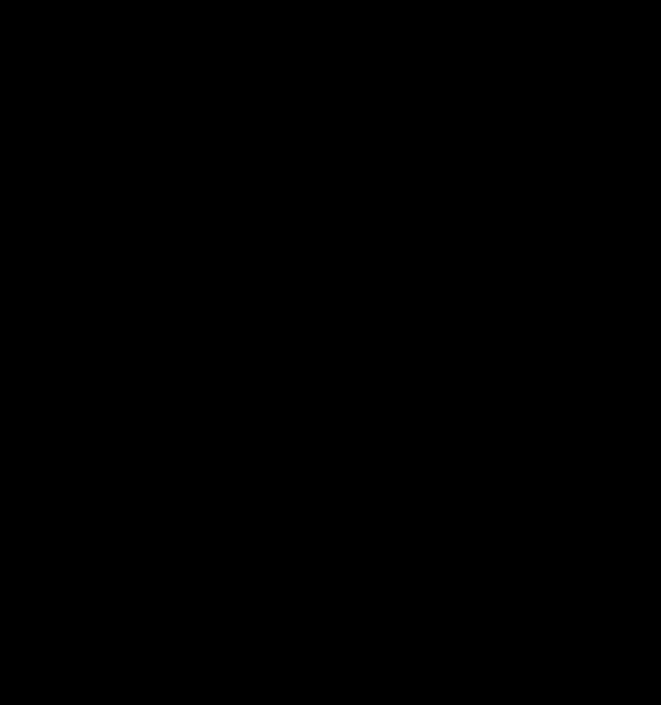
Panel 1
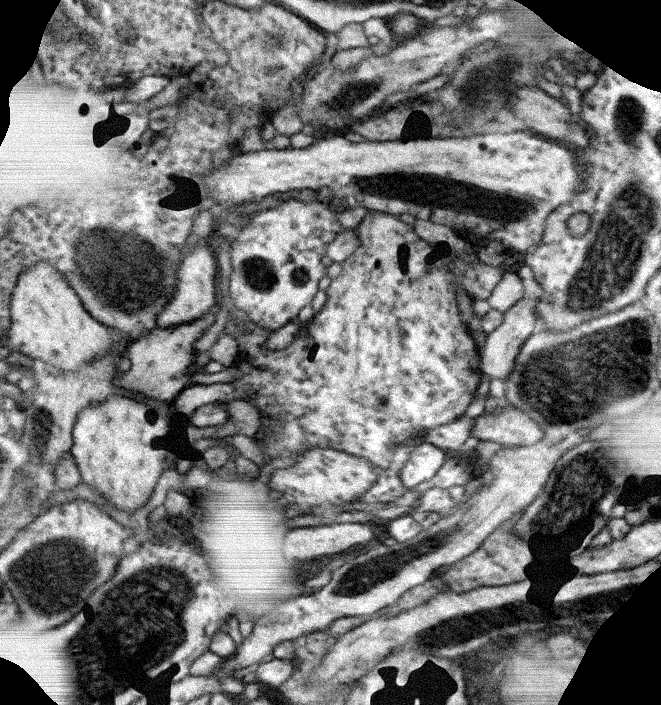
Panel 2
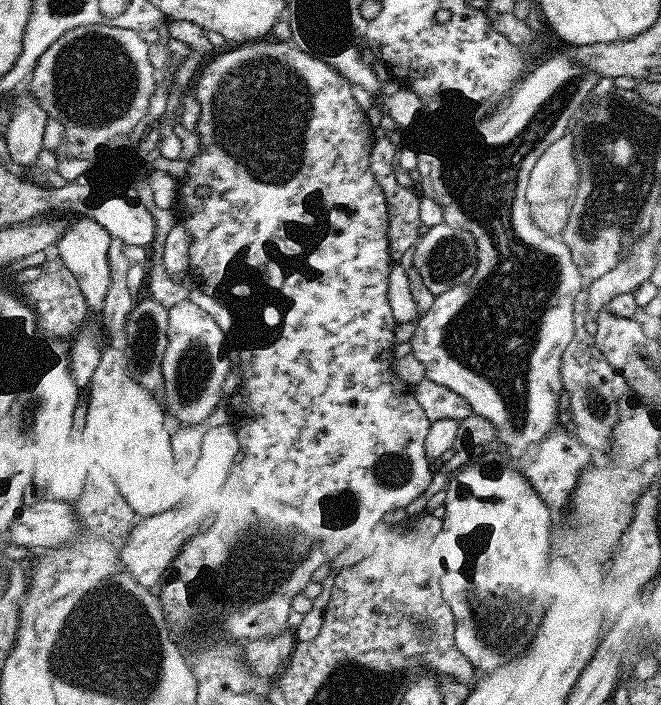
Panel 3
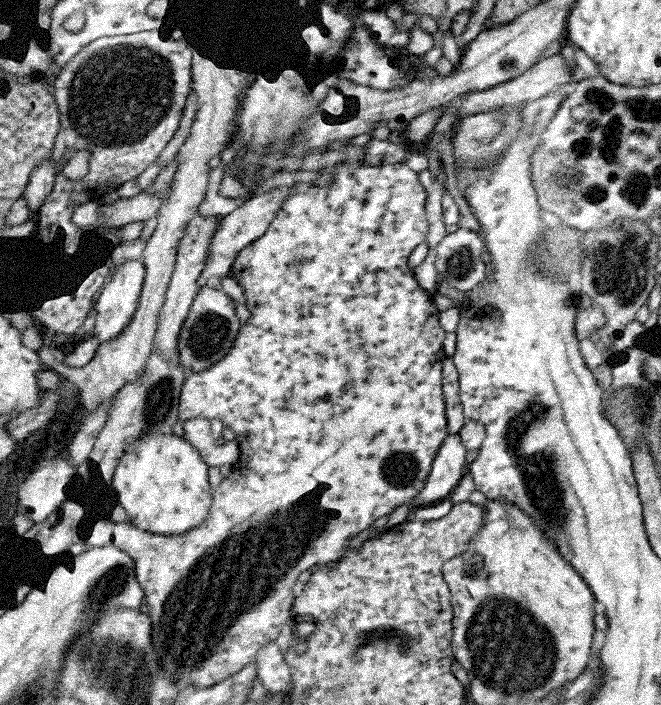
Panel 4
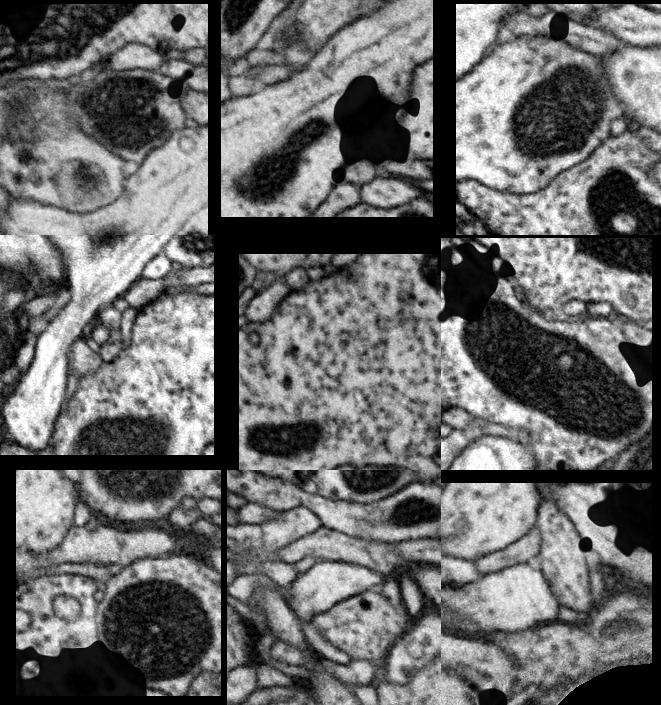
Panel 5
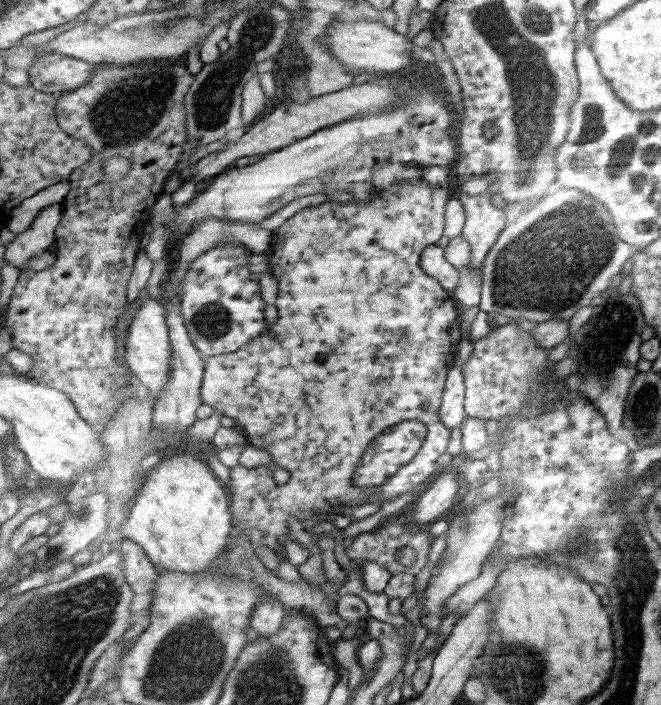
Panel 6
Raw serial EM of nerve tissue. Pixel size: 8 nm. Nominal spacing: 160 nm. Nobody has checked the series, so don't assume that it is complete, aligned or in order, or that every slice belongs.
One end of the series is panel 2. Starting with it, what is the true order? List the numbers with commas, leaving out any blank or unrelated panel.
2, 6, 4, 5, 3

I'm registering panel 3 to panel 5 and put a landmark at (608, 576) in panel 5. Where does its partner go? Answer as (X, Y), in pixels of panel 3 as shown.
(55, 567)

